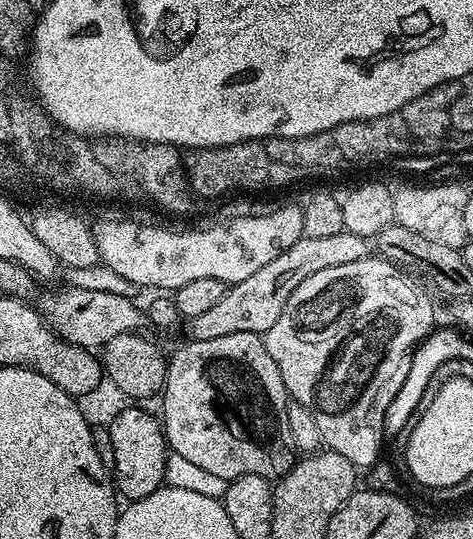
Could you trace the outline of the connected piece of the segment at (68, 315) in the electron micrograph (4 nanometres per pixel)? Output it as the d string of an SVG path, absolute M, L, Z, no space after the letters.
M62 287L59 291L46 291L36 300L37 306L45 315L47 322L61 339L67 343L87 349L105 348L108 341L117 335L132 335L143 330L144 311L137 307L126 295L117 295L114 291L97 291L94 287Z

